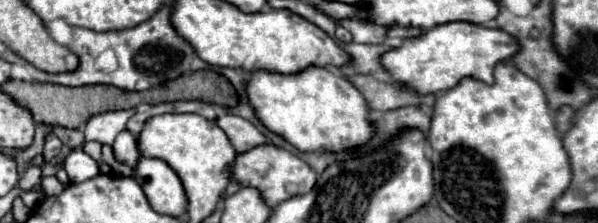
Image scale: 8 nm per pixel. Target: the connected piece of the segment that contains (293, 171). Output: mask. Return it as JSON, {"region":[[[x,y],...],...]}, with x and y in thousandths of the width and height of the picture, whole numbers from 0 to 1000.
{"region":[[[458,646],[435,655],[435,673],[418,673],[415,691],[398,691],[391,735],[391,807],[408,816],[408,834],[431,843],[448,924],[462,924],[498,870],[515,870],[525,843],[528,798],[528,771],[508,717]]]}

